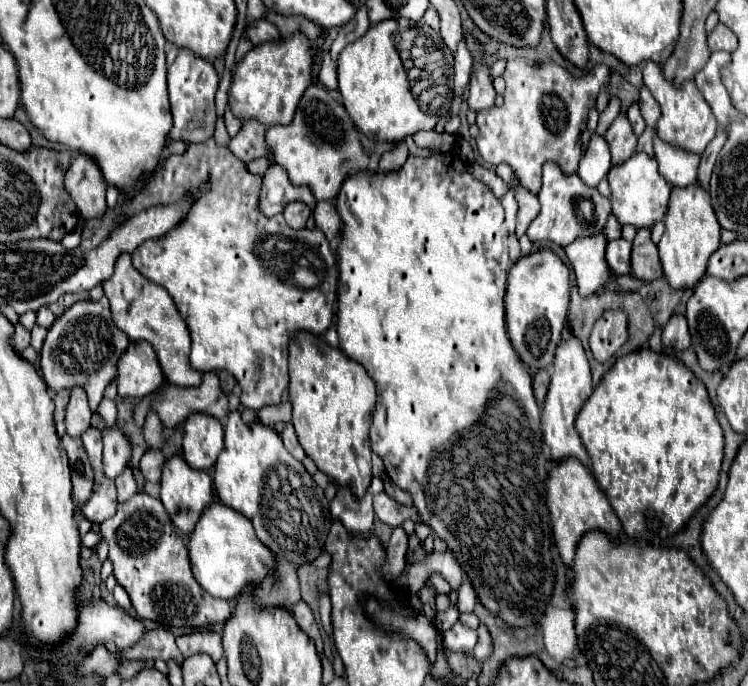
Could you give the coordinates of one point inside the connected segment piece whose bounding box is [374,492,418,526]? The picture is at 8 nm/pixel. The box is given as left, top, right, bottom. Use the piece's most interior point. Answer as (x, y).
(390, 512)

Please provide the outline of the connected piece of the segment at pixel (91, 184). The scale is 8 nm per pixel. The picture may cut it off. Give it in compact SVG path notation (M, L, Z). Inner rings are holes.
M82 152L74 154L64 178L64 188L82 218L100 218L106 212L106 180L94 158Z

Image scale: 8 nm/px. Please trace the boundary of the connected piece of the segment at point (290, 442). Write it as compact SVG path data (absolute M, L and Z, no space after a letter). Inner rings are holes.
M286 424L286 430L282 432L282 440L284 440L284 446L302 462L306 458L306 452L302 450L302 446L298 444L298 438L296 438L296 432L294 432L294 426L292 424Z

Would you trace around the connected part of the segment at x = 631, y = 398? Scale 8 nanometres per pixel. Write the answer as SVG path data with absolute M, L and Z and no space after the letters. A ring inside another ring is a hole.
M644 348L644 350L636 350L636 352L630 352L630 354L622 356L622 358L618 358L616 364L604 374L600 384L594 388L594 392L588 398L588 402L584 404L582 412L576 416L576 428L578 428L578 434L582 438L582 444L584 444L586 452L590 456L592 476L596 478L598 486L602 488L602 492L608 496L610 506L614 508L616 516L620 518L624 532L634 540L650 540L652 536L658 536L658 538L674 536L688 522L688 518L696 512L696 508L700 508L718 486L718 472L720 472L720 464L722 464L724 434L722 434L722 430L718 426L718 420L716 420L716 414L714 414L714 406L712 406L712 402L708 398L708 392L706 392L706 386L702 384L702 380L696 378L694 372L688 370L680 360L676 360L676 358L668 356L668 354Z

